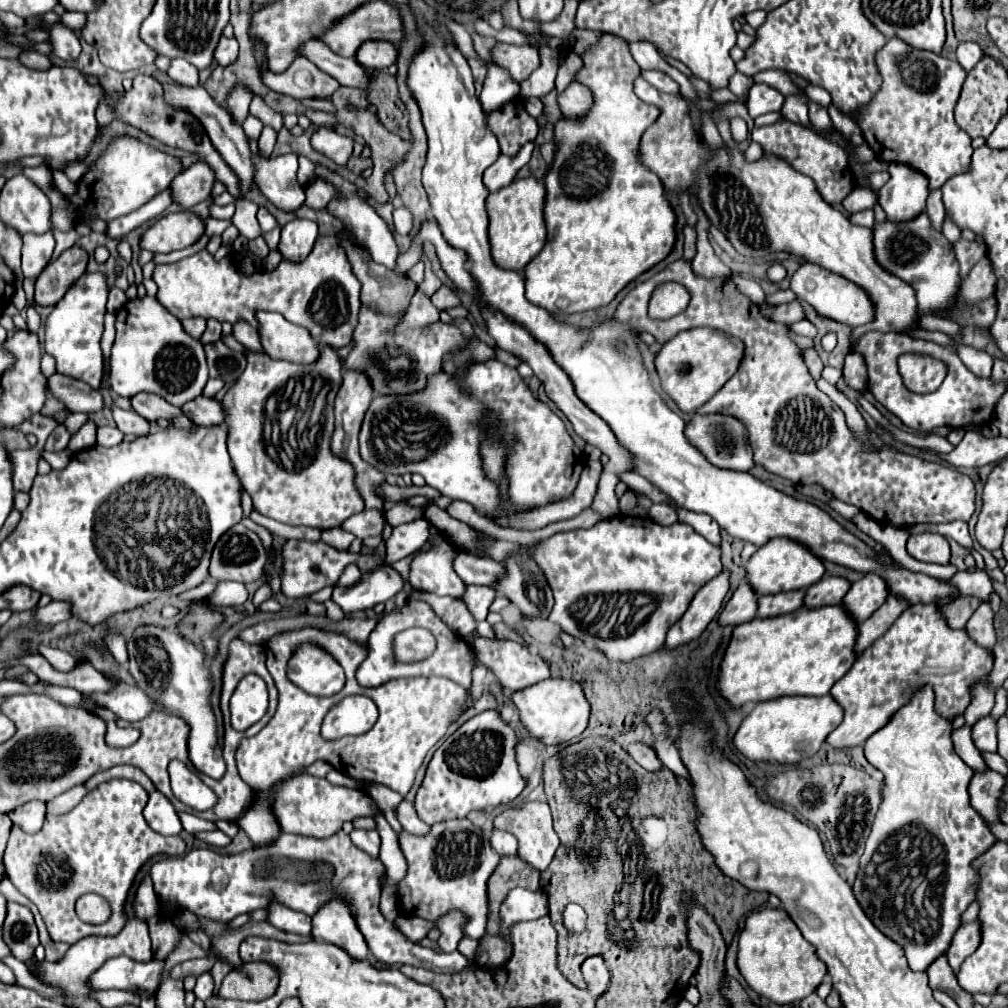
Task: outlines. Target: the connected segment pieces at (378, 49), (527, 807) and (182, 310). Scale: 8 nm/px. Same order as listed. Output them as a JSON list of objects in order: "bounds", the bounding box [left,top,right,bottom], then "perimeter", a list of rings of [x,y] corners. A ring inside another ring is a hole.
[{"bounds":[357,41,397,69],"perimeter":[[[365,41],[357,49],[357,61],[367,69],[391,67],[397,61],[397,45],[391,41]]]},{"bounds":[495,803,559,871],"perimeter":[[[525,803],[521,809],[507,809],[495,817],[495,827],[511,831],[519,839],[519,857],[537,871],[547,869],[559,847],[559,837],[554,831],[553,818],[547,803]]]},{"bounds":[153,235,361,349],"perimeter":[[[321,235],[305,261],[295,263],[283,259],[273,271],[243,275],[239,263],[235,263],[235,255],[215,261],[215,257],[203,249],[177,263],[157,265],[153,281],[159,287],[157,301],[177,319],[211,317],[231,325],[245,321],[257,329],[257,311],[277,311],[287,321],[305,327],[319,345],[329,345],[333,349],[351,343],[351,333],[361,307],[361,283],[351,271],[345,249],[333,235]]]}]

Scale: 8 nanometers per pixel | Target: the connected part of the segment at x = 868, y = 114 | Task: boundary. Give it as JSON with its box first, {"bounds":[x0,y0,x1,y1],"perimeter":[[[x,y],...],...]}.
{"bounds":[851,37,973,189],"perimeter":[[[899,37],[889,39],[885,47],[877,51],[875,65],[883,77],[883,85],[875,93],[875,97],[869,101],[869,105],[859,109],[855,117],[851,117],[861,127],[867,145],[885,163],[907,163],[919,169],[929,179],[929,189],[939,189],[953,175],[967,173],[967,169],[971,167],[971,155],[973,155],[971,137],[953,119],[953,109],[957,105],[967,71],[957,61],[949,61],[931,51],[915,49],[905,41],[901,41]]]}

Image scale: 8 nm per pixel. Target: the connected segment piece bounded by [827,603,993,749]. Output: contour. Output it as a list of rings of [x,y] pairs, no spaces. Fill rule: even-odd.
[[[935,603],[911,605],[885,635],[857,657],[851,673],[831,689],[845,717],[827,737],[827,743],[837,749],[865,745],[875,731],[885,727],[889,719],[913,699],[915,689],[925,685],[931,685],[935,691],[937,713],[953,721],[969,707],[973,685],[989,675],[991,669],[993,653],[977,645],[967,635],[967,629],[951,629]]]

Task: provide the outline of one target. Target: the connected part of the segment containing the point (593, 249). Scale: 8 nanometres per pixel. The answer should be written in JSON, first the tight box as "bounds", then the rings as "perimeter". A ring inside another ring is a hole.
{"bounds":[525,33,677,313],"perimeter":[[[603,33],[587,53],[581,53],[581,59],[583,69],[577,71],[575,81],[589,87],[593,93],[593,105],[577,119],[565,117],[555,123],[555,159],[545,177],[547,243],[525,267],[527,299],[549,313],[579,313],[609,305],[625,285],[661,263],[673,251],[677,241],[677,215],[665,195],[663,183],[639,161],[641,135],[657,121],[661,111],[633,93],[633,83],[641,69],[629,53],[629,43],[617,35]]]}

